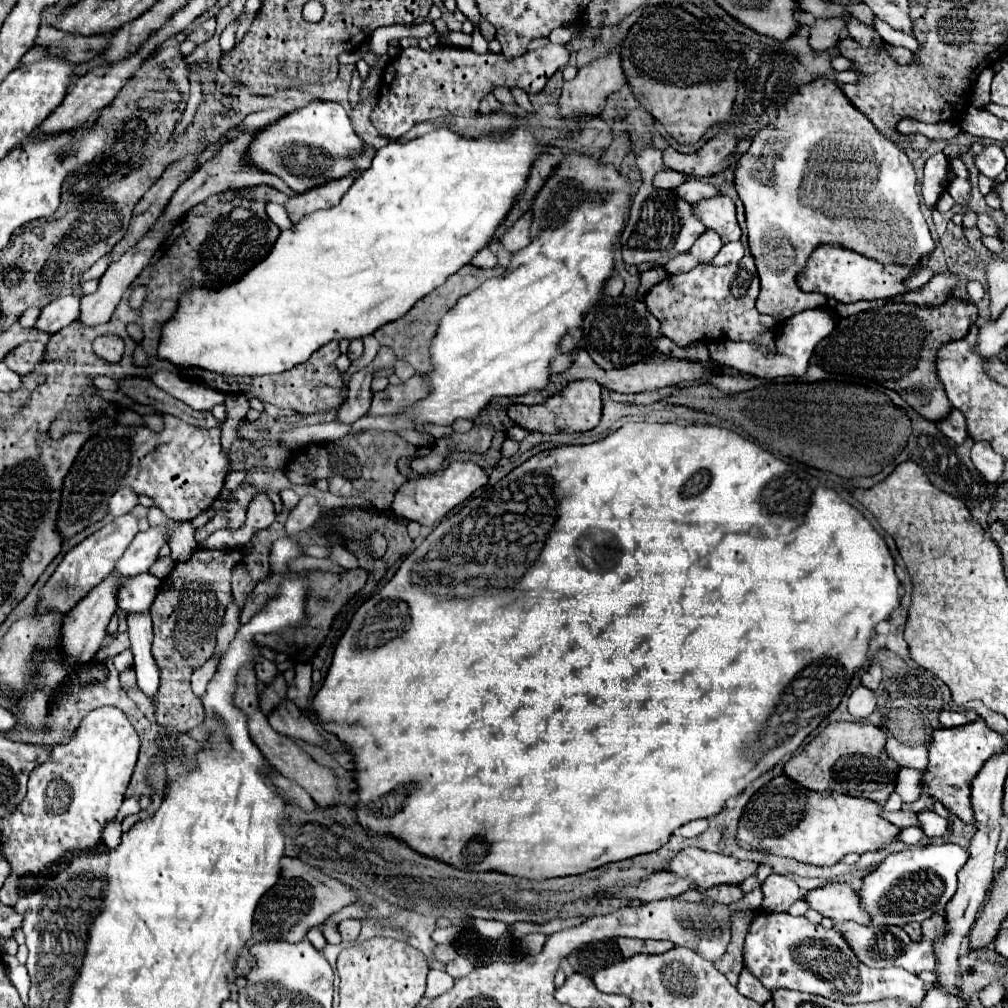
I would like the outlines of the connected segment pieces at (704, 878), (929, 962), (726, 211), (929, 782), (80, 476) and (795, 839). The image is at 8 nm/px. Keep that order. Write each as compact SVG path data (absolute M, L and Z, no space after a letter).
M687 848L669 862L667 870L693 878L699 890L709 890L719 884L743 882L745 878L755 874L757 864L743 862L731 856L721 856L717 852L713 854L697 848Z
M933 914L929 920L921 922L923 928L923 940L921 942L911 942L907 932L897 926L861 926L857 922L835 922L833 928L837 928L849 948L855 952L855 956L869 968L887 968L887 966L899 966L911 974L919 974L923 970L933 970L935 960L933 960L933 950L931 944L933 940L941 938L945 934L945 918L941 914Z
M713 196L713 198L703 198L695 202L693 214L711 230L715 230L721 240L733 242L741 238L741 228L737 224L735 216L735 204L729 196Z
M975 720L961 728L933 730L933 738L927 750L929 750L929 764L921 776L923 792L939 800L953 816L961 818L963 822L973 824L973 810L971 810L971 800L969 800L971 780L991 756L1007 750L1003 736L987 728L983 720Z
M165 416L165 430L161 434L151 432L149 428L131 428L131 426L111 426L101 428L95 436L91 436L83 448L79 450L71 470L67 472L63 480L63 492L61 492L61 506L57 512L55 528L63 540L69 540L71 536L85 530L89 524L99 522L107 514L107 502L117 488L133 488L137 494L149 496L157 508L161 508L169 518L173 520L193 520L203 510L207 510L221 494L225 476L229 472L229 460L225 450L219 442L219 428L203 430L197 426L191 426L175 416Z
M777 776L763 788L759 788L753 798L743 808L739 830L737 830L737 844L745 850L759 850L769 852L777 856L787 856L803 864L815 864L815 866L831 866L837 864L845 854L865 854L881 850L889 840L893 840L899 834L899 828L889 824L879 816L883 810L881 804L873 804L873 800L865 798L853 798L837 792L811 792L797 782L789 780L787 776Z

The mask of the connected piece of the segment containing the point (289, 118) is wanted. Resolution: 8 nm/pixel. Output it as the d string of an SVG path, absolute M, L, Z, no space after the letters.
M315 100L259 130L251 140L243 162L281 178L295 192L305 192L351 172L351 154L361 150L361 146L363 142L355 134L343 106L331 100Z

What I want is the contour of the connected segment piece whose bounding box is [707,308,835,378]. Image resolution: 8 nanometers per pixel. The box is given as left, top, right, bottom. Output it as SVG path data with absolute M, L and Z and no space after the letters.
M805 310L799 312L797 316L789 318L777 338L777 354L767 352L765 348L757 346L757 344L749 344L749 342L733 342L733 340L725 340L725 342L709 342L707 350L709 350L709 358L711 362L719 364L719 366L727 366L727 368L735 368L741 374L751 374L751 376L759 376L759 378L777 378L777 376L803 376L809 364L809 358L813 354L813 348L817 346L817 342L821 342L823 338L827 338L835 328L835 316L833 312L827 310Z

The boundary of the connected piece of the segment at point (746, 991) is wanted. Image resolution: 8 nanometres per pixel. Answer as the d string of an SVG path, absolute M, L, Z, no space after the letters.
M747 970L741 972L737 990L739 990L743 996L755 1000L757 1004L765 1004L765 1002L771 998L771 992L769 992L767 988L763 988L763 984L761 984L757 978L751 978L751 974L749 974Z

